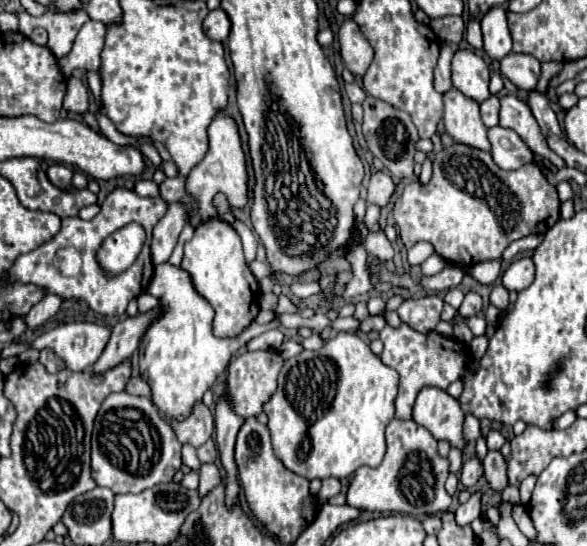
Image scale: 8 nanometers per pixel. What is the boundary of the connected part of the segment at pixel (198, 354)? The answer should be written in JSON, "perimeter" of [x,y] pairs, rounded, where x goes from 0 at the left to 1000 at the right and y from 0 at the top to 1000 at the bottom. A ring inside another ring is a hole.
{"perimeter":[[[273,484],[262,491],[262,509],[252,535],[273,549],[279,575],[252,601],[239,626],[239,689],[252,700],[259,714],[256,733],[283,773],[317,769],[327,758],[330,740],[344,733],[348,718],[385,678],[392,656],[433,617],[477,597],[470,581],[455,595],[431,590],[395,623],[365,615],[361,560],[330,531],[324,505],[310,491],[290,484]]]}

